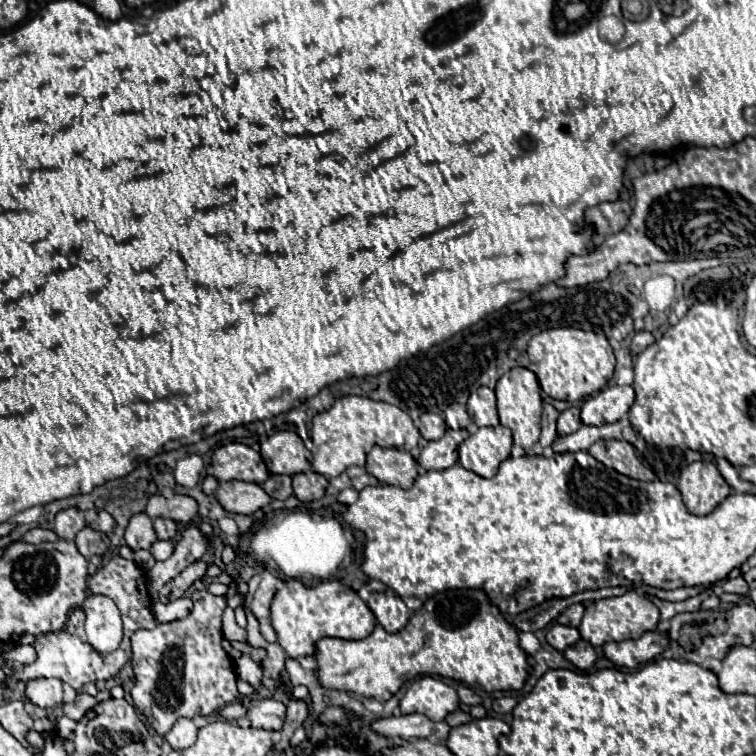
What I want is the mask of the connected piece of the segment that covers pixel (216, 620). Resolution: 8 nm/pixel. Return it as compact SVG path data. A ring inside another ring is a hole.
M197 590L193 592L193 604L195 608L187 618L157 624L153 630L139 630L131 636L131 666L135 670L131 696L161 736L165 736L181 716L211 716L217 708L239 698L233 660L221 646L221 614L227 600L207 590Z

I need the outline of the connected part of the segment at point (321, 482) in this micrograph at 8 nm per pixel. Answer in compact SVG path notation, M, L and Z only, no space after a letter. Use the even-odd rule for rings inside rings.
M307 471L293 476L293 492L301 502L319 500L324 496L329 482L323 475L313 471Z

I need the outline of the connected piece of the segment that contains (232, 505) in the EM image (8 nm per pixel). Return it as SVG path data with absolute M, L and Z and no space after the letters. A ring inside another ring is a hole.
M237 480L219 482L219 488L215 490L213 496L227 512L245 514L245 516L251 516L255 510L265 508L271 502L269 494L259 484L237 482Z

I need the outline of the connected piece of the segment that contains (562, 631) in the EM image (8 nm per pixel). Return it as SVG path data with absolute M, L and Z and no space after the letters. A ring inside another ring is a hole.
M553 624L547 630L547 644L553 646L559 652L565 652L565 648L573 646L579 640L579 630L571 628L571 626L561 626L561 624Z

